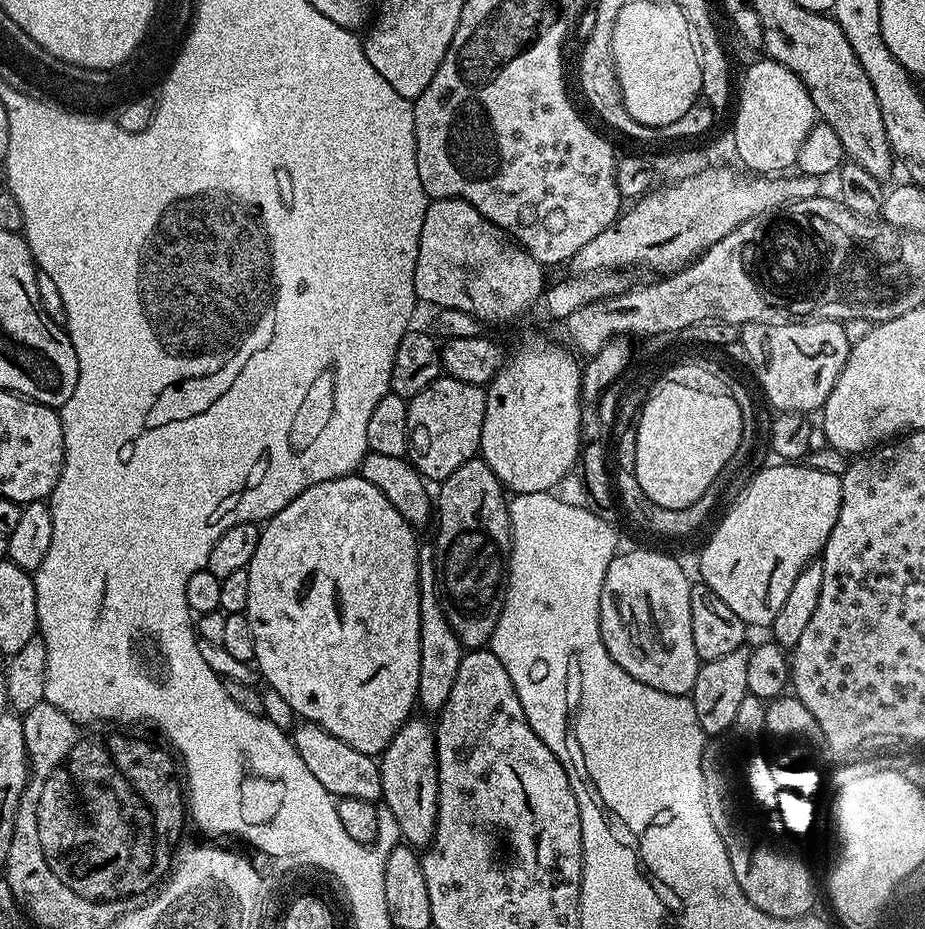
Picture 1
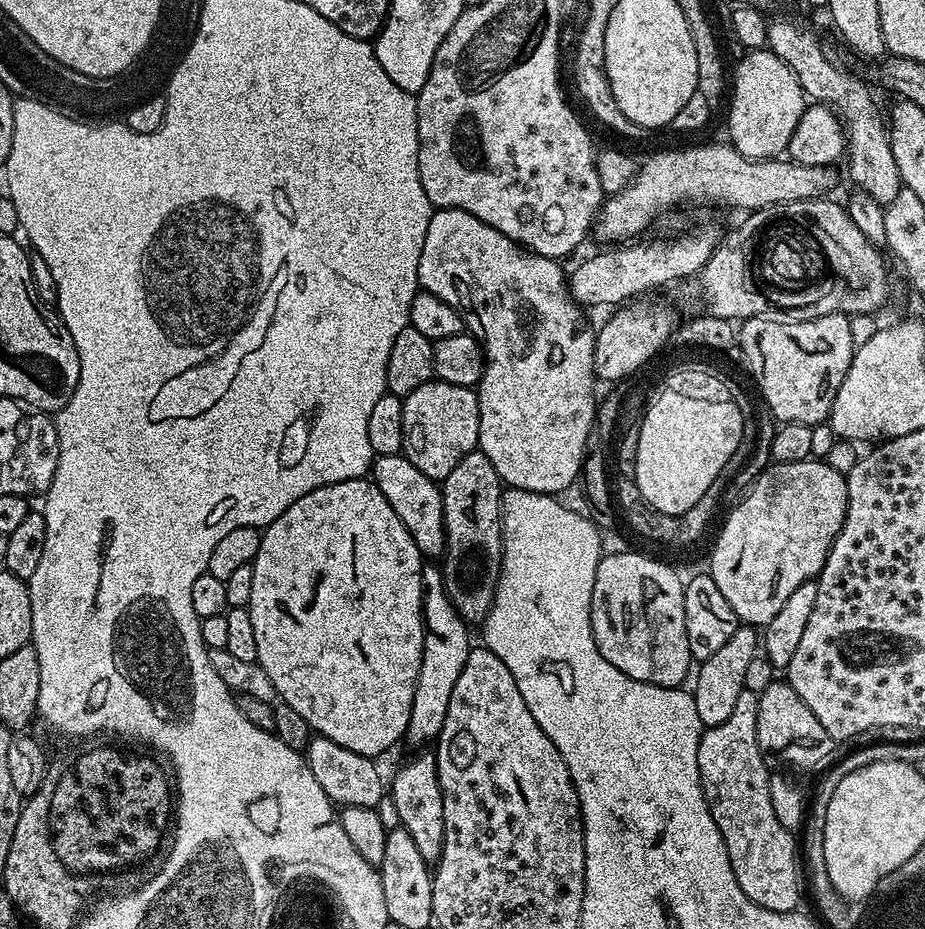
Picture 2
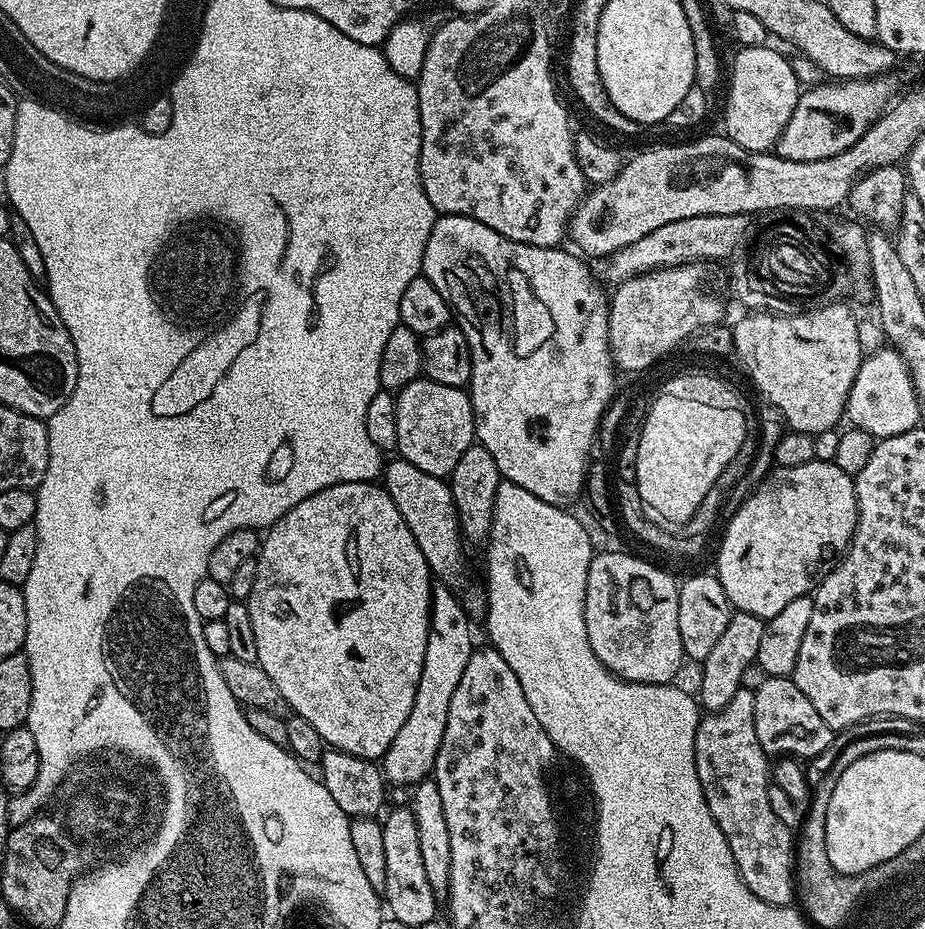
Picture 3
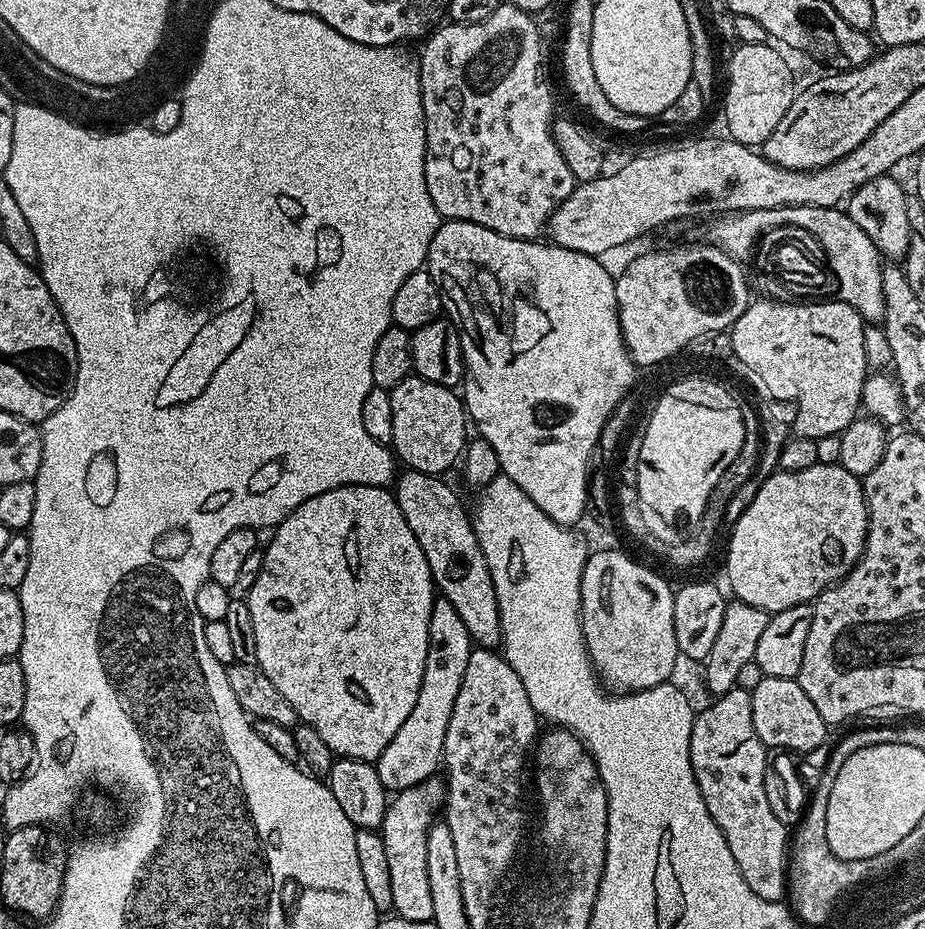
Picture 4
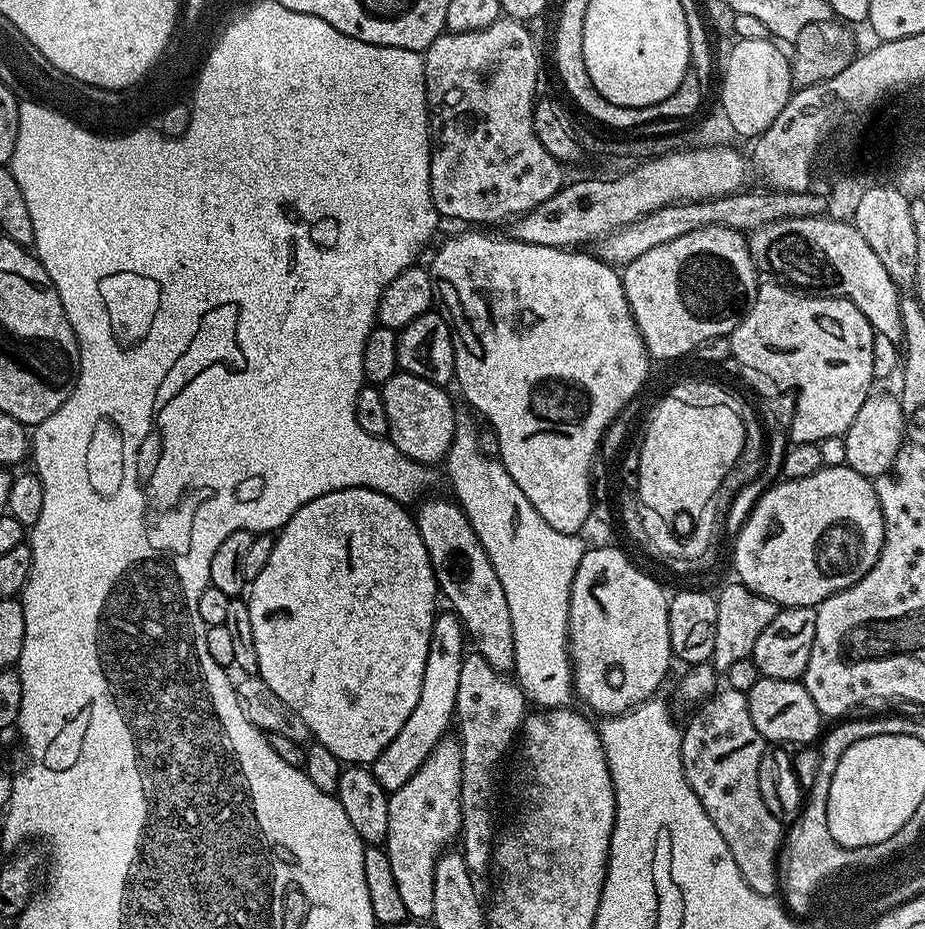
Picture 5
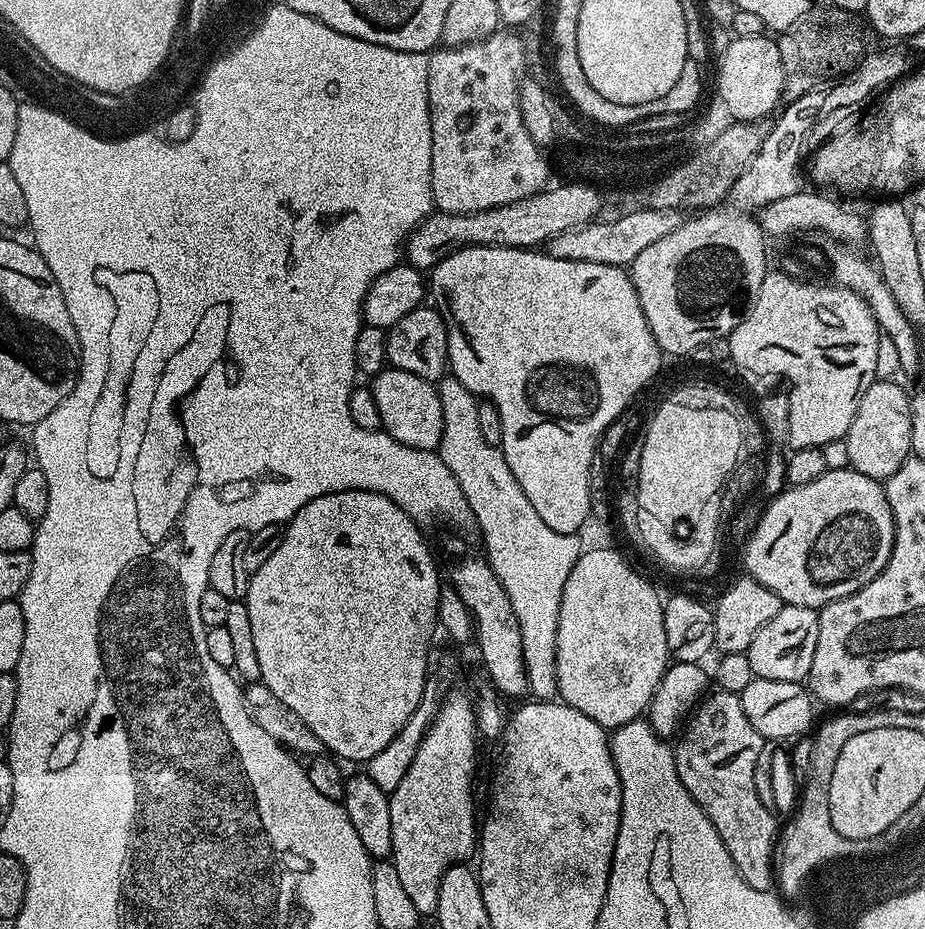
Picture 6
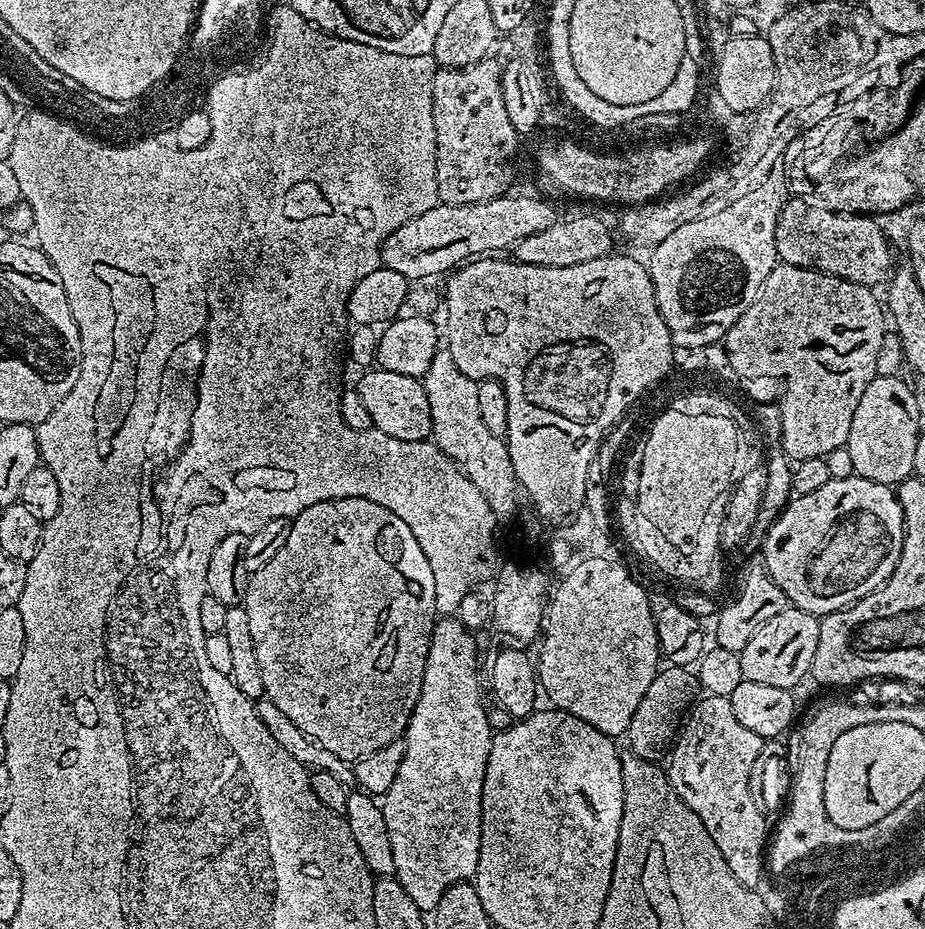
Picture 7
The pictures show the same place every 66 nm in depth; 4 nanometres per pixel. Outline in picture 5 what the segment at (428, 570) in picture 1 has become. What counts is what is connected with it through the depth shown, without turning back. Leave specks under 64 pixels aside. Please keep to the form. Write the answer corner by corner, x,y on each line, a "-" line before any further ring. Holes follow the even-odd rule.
444,610
439,613
430,634
430,650
426,650
426,674
422,674
422,694
418,694
418,706
414,706
414,714
406,718
406,726
394,734
394,742
378,754
370,767
378,786
389,794
402,790
418,768
438,746
438,742
449,735
456,714
458,698
458,678
462,674
462,662
466,655
466,633
455,612

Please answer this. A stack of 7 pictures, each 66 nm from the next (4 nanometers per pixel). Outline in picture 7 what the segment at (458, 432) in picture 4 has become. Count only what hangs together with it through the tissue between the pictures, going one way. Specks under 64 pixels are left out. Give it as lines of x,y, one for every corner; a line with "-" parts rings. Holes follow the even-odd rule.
378,367
361,371
359,375
360,381
355,381
354,387
370,413
375,431
390,434
390,438
402,438
406,442
427,441
431,437
430,398
426,398
426,390
417,377
393,374

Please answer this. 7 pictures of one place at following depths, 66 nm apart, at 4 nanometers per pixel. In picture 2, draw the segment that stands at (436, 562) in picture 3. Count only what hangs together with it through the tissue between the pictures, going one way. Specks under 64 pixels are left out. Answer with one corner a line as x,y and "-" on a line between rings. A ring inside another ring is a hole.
402,454
398,456
376,456
370,469
370,479
378,490
394,506
394,514
402,518
402,526
410,530
410,538
418,546
421,554
428,558
436,558
444,550
444,507
442,506
441,485
431,480
414,462
410,462

